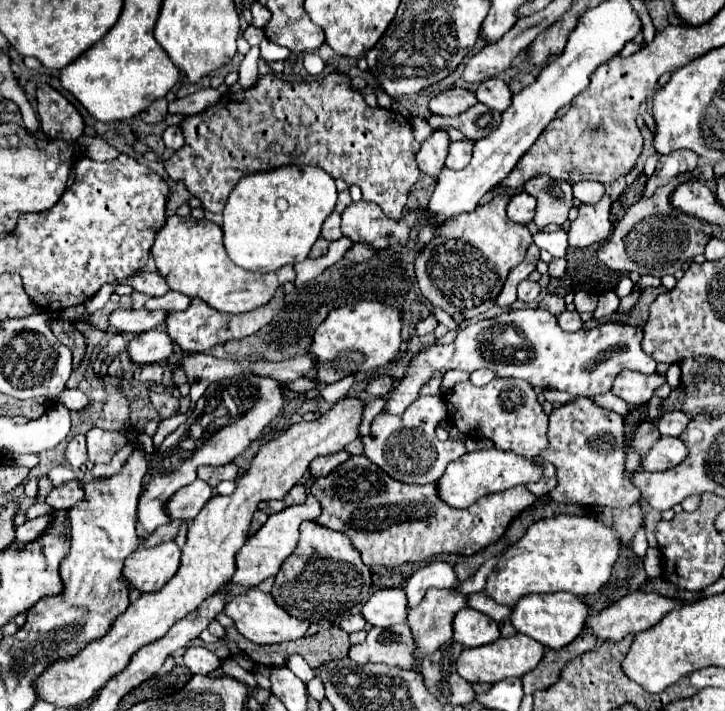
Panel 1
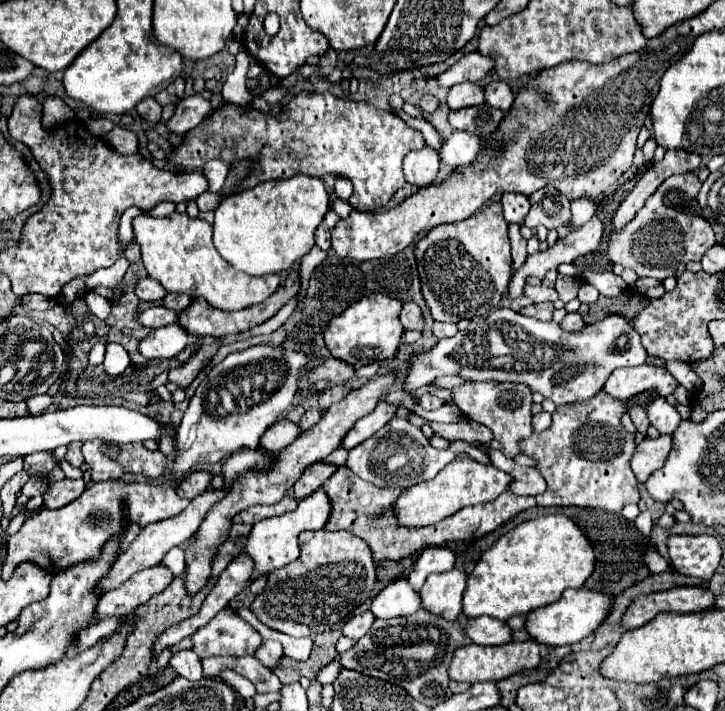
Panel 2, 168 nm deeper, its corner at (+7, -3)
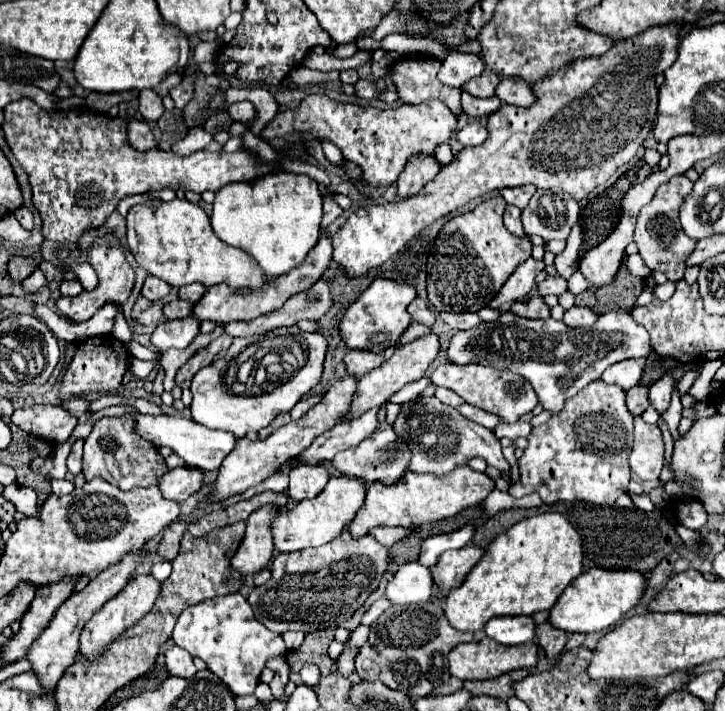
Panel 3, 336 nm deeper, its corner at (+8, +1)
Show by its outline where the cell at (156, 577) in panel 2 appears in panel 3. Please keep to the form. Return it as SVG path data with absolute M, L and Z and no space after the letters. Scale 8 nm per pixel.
M136 575L136 577L132 577L126 583L126 587L116 597L106 601L104 607L98 609L92 615L92 619L84 625L82 635L80 635L80 651L86 657L96 657L98 653L102 653L104 647L110 641L114 641L124 629L130 627L130 623L136 623L138 619L142 619L152 609L152 605L156 603L156 599L160 595L160 589L162 589L162 583L158 579L154 579L152 575Z

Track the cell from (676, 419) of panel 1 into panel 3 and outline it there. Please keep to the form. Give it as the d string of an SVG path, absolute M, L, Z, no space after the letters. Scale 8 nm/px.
M664 375L662 379L658 379L652 387L650 387L650 405L660 413L664 415L668 405L670 405L670 393L672 393L672 377L670 375Z

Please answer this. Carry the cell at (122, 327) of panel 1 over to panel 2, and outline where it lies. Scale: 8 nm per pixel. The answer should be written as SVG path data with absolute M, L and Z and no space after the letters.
M157 305L157 307L151 307L151 309L143 311L143 313L139 313L139 321L141 321L143 327L155 329L155 327L165 327L165 325L177 323L179 321L179 313Z

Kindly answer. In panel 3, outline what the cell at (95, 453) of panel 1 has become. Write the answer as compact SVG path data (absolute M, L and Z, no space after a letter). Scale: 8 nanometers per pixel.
M104 417L94 423L92 433L84 441L84 475L86 479L106 479L118 489L158 485L160 477L168 471L164 457L152 443L146 443L132 431L132 423L124 417Z

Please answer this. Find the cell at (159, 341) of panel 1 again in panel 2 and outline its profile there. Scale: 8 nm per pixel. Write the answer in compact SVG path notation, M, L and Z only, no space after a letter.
M165 325L153 329L139 345L139 351L147 359L171 359L189 345L189 333L179 325Z

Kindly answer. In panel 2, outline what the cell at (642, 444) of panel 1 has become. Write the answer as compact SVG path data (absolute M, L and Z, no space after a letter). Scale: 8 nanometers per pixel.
M635 405L629 409L629 415L637 427L639 433L647 433L647 427L649 427L649 419L647 419L647 409L643 405Z

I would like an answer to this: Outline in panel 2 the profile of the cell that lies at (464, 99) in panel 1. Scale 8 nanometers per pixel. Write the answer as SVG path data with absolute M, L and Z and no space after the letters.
M459 83L459 85L451 87L449 95L447 95L449 109L481 105L483 101L485 101L485 93L483 93L483 85L479 85L479 83Z

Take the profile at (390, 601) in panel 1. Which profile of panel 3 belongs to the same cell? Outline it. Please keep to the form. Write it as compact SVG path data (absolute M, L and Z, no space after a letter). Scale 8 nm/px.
M406 563L402 565L394 579L386 587L386 599L396 605L410 605L410 603L426 603L432 595L432 573L420 563Z

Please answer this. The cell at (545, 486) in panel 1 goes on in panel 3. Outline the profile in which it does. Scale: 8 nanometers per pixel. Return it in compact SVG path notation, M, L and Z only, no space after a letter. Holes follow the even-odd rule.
M418 397L416 401L408 401L402 405L402 411L398 415L398 419L394 421L396 433L406 439L408 447L412 447L412 471L416 473L434 473L434 475L444 475L448 471L452 471L458 465L464 465L470 457L482 457L486 459L488 465L498 467L502 473L510 475L512 467L506 461L506 457L502 455L502 447L500 441L492 435L490 429L468 421L466 417L462 417L456 409L440 403L436 397L424 399ZM432 435L432 445L428 449L424 449L422 439Z

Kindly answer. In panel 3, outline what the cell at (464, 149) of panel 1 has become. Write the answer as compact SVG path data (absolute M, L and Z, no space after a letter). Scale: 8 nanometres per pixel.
M472 121L472 123L464 125L460 131L456 131L456 139L458 139L464 147L482 145L486 137L488 137L488 131L486 131L484 123L478 123L478 121Z

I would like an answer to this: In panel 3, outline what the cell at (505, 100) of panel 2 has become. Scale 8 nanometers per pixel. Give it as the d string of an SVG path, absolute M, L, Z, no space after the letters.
M512 77L500 81L500 85L496 87L496 95L502 99L502 103L510 103L518 107L528 107L532 105L534 99L530 85L524 83L522 79L512 79Z

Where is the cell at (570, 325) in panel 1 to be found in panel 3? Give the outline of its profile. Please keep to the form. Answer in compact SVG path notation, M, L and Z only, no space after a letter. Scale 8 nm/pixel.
M572 307L564 313L564 323L568 327L588 327L588 325L594 325L594 321L598 319L598 315L590 309L582 309L582 307Z

